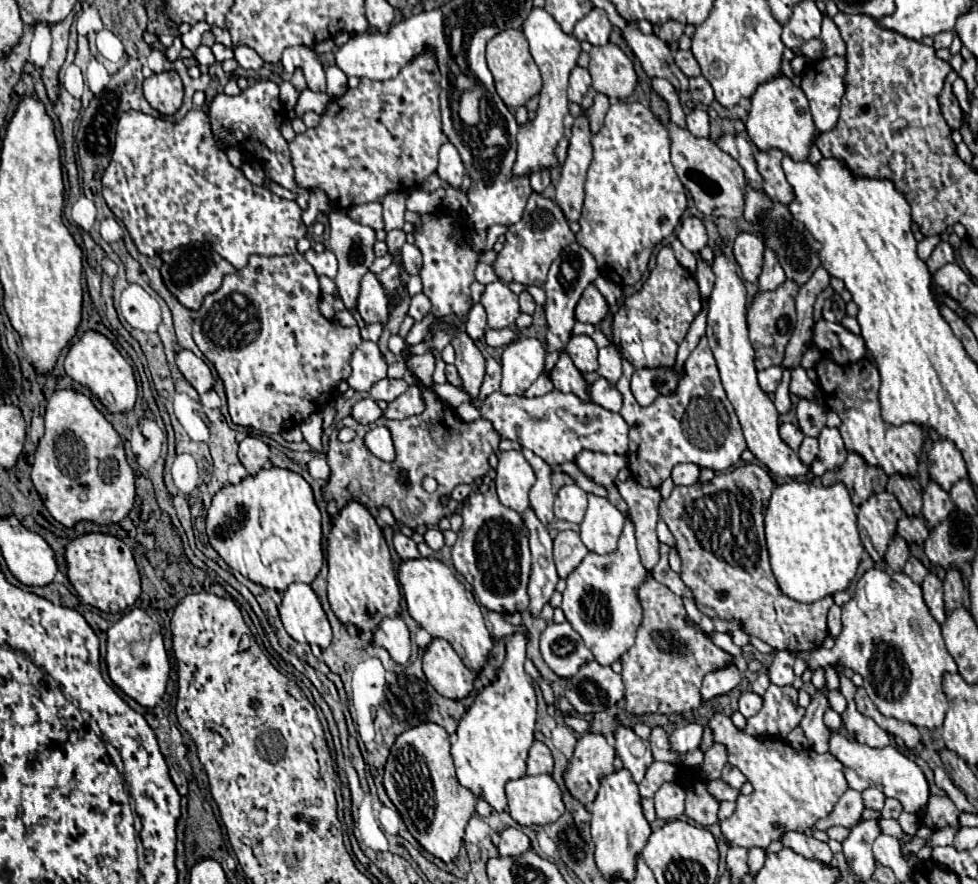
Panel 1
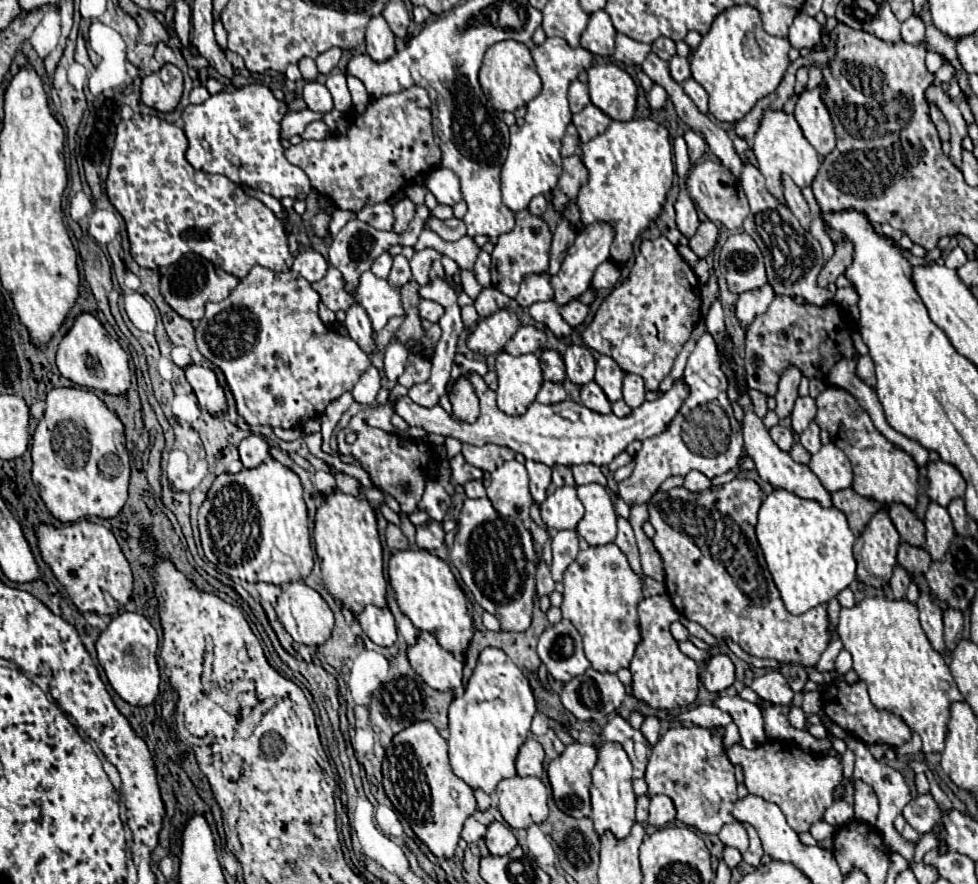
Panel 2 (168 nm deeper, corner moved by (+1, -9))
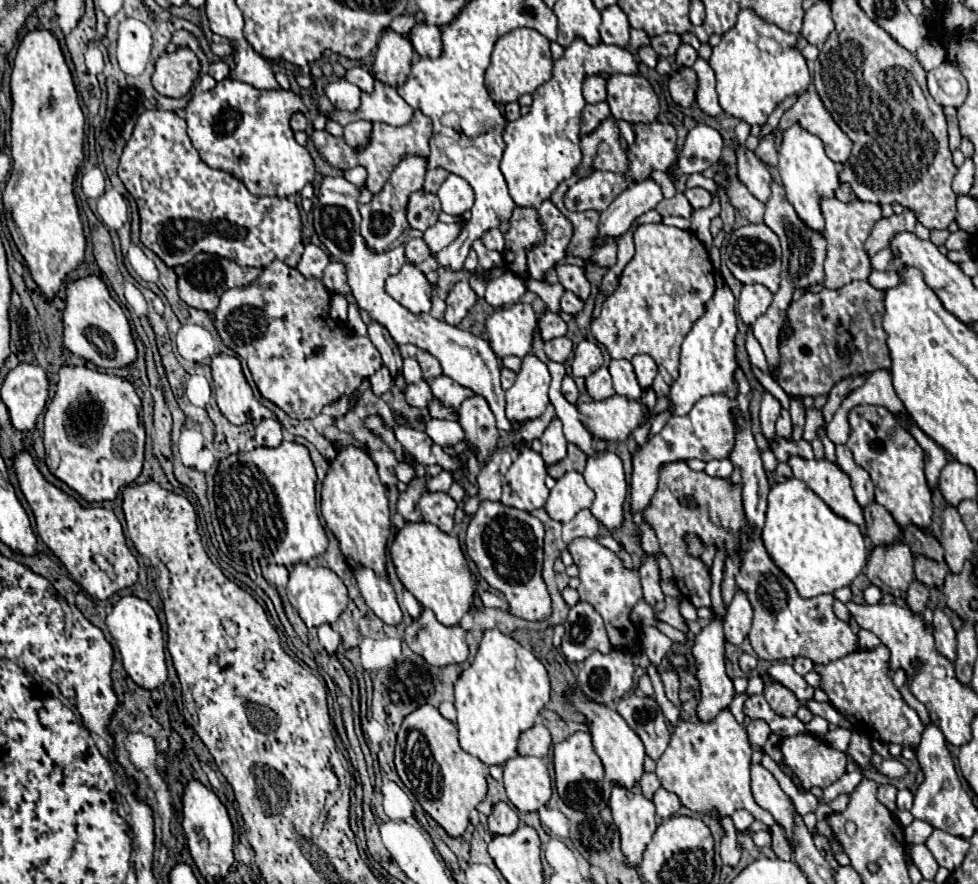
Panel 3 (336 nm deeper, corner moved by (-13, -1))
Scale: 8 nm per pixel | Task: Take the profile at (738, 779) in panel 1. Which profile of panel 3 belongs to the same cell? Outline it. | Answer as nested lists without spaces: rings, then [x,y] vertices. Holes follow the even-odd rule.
[[[722,710],[720,716],[708,724],[680,720],[666,752],[656,762],[656,776],[668,792],[678,796],[682,806],[694,812],[710,814],[712,810],[718,810],[722,816],[732,816],[734,810],[744,808],[752,812],[756,820],[772,826],[772,814],[760,808],[750,792],[750,758],[752,746],[744,726],[736,722],[730,710]]]

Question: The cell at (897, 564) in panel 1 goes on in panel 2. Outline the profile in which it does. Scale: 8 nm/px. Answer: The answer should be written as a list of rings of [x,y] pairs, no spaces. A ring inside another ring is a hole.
[[[902,566],[894,568],[894,574],[890,578],[890,588],[894,592],[894,598],[904,598],[906,596],[906,588],[910,584],[910,574],[906,574],[906,570],[902,570]]]

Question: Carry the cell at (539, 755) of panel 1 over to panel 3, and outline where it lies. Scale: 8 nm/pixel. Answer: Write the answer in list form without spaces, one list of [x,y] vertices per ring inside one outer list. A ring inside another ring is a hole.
[[[536,722],[532,728],[528,728],[518,738],[518,754],[520,756],[538,756],[538,758],[544,758],[550,752],[550,746],[552,746],[550,732],[540,722]]]

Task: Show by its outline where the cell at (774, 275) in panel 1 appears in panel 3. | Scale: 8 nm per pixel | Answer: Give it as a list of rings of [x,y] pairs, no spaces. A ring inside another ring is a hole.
[[[750,284],[742,288],[740,300],[738,300],[738,314],[744,320],[744,324],[756,322],[758,316],[762,316],[772,302],[772,292],[760,284]]]

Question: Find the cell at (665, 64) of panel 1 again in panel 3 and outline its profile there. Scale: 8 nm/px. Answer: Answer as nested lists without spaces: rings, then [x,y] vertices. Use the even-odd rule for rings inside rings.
[[[736,148],[736,156],[738,156],[740,182],[744,182],[744,186],[750,190],[754,198],[758,198],[760,202],[768,202],[770,182],[772,182],[768,166],[760,162],[748,148]]]

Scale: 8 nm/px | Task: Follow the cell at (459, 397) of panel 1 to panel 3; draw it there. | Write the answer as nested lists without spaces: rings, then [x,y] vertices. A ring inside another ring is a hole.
[[[426,380],[416,382],[416,384],[410,384],[410,386],[408,386],[408,390],[406,390],[406,402],[408,402],[410,406],[426,408],[432,400],[434,400],[434,396],[432,396],[430,384],[428,384]]]

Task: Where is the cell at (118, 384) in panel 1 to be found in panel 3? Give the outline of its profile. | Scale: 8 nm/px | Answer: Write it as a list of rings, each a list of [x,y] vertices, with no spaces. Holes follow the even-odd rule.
[[[98,276],[78,278],[66,284],[66,308],[62,322],[64,346],[72,354],[92,360],[100,368],[122,368],[136,360],[136,346],[130,334],[128,318]]]

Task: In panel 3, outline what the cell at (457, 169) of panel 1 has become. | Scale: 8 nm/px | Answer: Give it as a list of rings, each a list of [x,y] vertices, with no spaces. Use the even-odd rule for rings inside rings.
[[[450,174],[444,180],[444,184],[438,190],[438,198],[446,214],[464,214],[472,208],[474,202],[472,186],[468,186],[468,182],[456,174]]]

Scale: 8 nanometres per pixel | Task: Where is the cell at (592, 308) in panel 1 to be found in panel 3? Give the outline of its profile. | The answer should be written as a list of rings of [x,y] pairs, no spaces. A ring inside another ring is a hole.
[[[564,292],[564,296],[560,298],[560,310],[562,312],[568,312],[568,314],[578,314],[580,310],[584,308],[584,302],[578,298],[578,296],[574,296],[572,292]]]

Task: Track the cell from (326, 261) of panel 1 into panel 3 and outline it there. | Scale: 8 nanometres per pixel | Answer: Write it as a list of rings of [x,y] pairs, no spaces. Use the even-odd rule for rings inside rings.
[[[308,244],[304,248],[304,254],[296,266],[296,270],[304,276],[304,278],[322,278],[324,276],[324,268],[328,266],[330,258],[326,256],[326,252],[314,244]]]

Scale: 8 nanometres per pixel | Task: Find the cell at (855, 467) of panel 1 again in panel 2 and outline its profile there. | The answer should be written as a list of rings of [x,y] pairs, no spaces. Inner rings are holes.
[[[854,488],[838,490],[838,492],[832,492],[830,496],[832,496],[832,504],[846,514],[846,518],[850,522],[850,528],[856,534],[860,534],[864,530],[864,526],[868,524],[868,520],[878,510],[882,510],[882,502],[866,498],[866,496],[860,496],[860,494],[854,492]]]

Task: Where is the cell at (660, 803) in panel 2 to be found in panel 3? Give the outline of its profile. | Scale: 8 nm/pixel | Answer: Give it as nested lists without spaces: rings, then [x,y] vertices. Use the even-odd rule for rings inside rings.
[[[658,788],[658,790],[656,790],[652,802],[654,802],[654,806],[656,806],[656,816],[658,816],[660,820],[666,820],[666,818],[674,816],[674,814],[678,812],[678,808],[682,806],[680,800],[678,800],[678,796],[672,794],[672,792],[668,792],[668,790],[664,790],[664,788]]]

